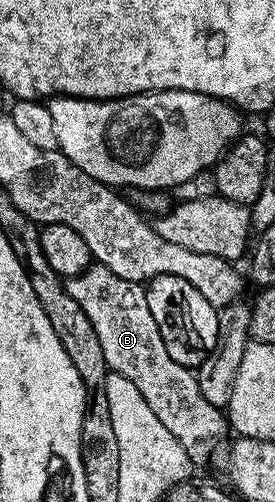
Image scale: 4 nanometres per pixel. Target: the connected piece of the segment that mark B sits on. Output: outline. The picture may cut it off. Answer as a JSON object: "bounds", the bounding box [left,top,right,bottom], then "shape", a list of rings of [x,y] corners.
{"bounds":[65,264,229,463],"shape":[[[98,264],[66,279],[65,285],[69,296],[81,304],[85,316],[89,316],[89,324],[97,331],[108,371],[131,380],[140,389],[154,415],[184,446],[192,463],[209,461],[211,453],[223,441],[228,441],[229,419],[220,407],[209,404],[209,400],[201,396],[195,370],[177,364],[177,360],[169,356],[169,348],[165,348],[165,340],[161,340],[161,328],[157,328],[157,320],[153,320],[153,312],[149,312],[146,289],[133,280],[121,280],[117,272],[109,272],[109,268]]]}

